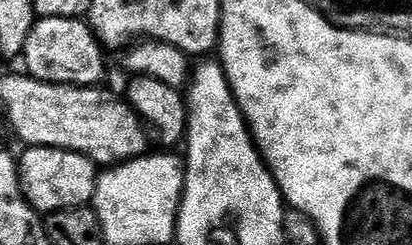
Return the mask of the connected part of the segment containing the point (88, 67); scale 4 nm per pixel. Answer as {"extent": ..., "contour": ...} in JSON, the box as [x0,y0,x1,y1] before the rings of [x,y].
{"extent":[23,18,106,87],"contour":[[[37,18],[31,28],[31,36],[27,36],[23,63],[29,77],[40,82],[100,87],[105,78],[105,57],[106,51],[88,21],[80,18]]]}

